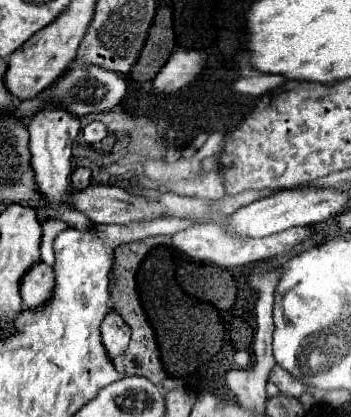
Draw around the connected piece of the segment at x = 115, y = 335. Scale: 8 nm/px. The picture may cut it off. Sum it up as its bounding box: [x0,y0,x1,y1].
[102,312,130,362]

